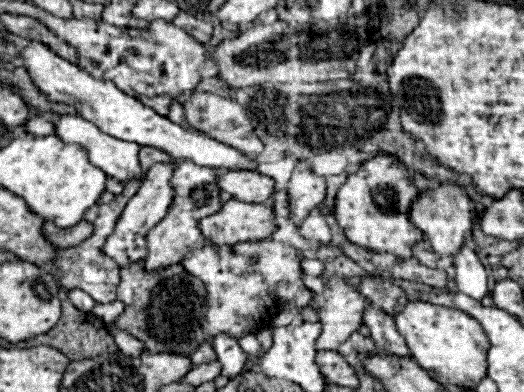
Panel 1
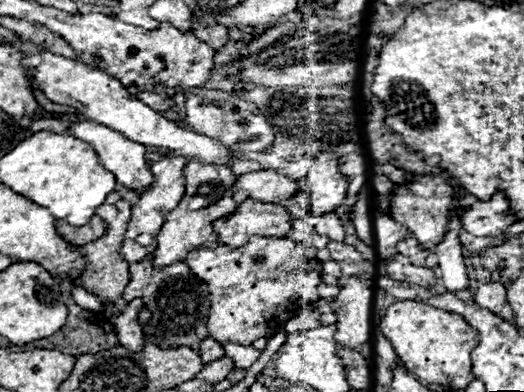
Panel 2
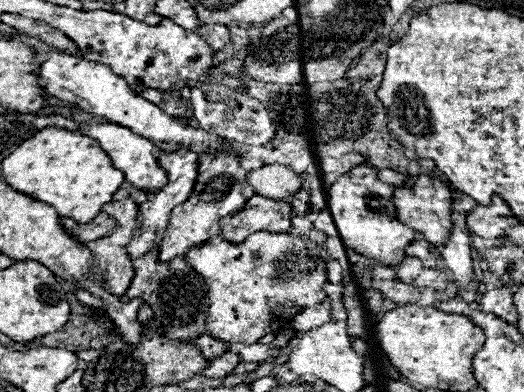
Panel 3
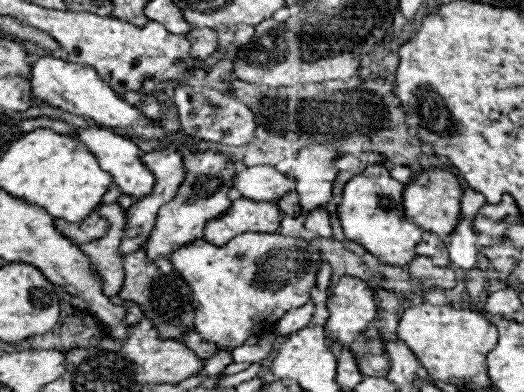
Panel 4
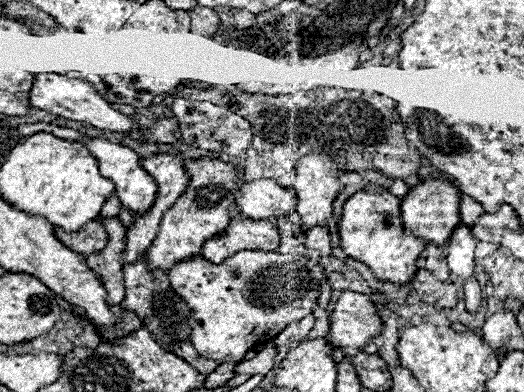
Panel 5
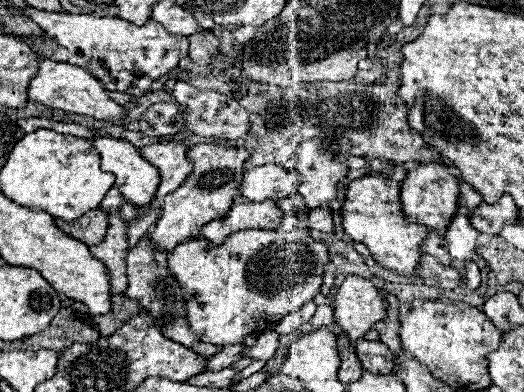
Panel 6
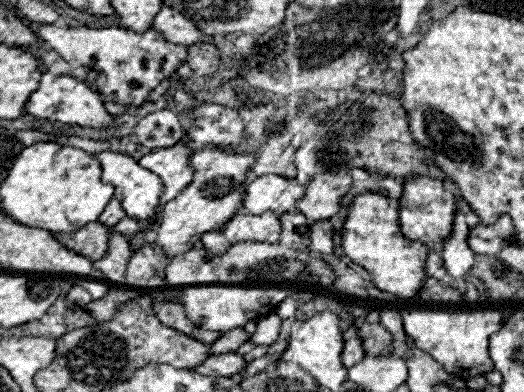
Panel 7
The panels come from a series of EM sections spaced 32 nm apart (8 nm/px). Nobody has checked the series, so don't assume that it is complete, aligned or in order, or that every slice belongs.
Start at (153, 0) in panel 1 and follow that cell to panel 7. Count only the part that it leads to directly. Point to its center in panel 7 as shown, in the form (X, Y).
(178, 31)

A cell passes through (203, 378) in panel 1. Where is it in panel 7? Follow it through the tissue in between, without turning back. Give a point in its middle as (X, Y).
(228, 343)

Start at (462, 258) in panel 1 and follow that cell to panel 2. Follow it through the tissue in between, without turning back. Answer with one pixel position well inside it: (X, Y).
(455, 275)

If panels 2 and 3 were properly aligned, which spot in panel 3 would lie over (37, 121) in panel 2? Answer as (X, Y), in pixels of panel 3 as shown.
(42, 118)

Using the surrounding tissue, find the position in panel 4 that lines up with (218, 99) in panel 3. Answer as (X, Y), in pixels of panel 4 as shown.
(203, 102)

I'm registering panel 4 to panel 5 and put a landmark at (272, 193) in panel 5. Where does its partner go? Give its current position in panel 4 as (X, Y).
(273, 177)

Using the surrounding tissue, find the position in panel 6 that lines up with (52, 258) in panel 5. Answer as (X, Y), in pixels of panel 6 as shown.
(53, 249)

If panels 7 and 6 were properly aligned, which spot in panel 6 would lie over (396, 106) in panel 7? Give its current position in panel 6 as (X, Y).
(396, 98)

